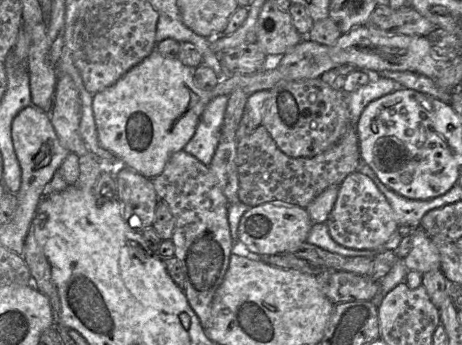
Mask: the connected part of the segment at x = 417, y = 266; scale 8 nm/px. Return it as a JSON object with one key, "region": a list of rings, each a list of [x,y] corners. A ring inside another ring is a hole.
{"region":[[[414,228],[411,232],[412,248],[403,263],[409,272],[424,274],[429,271],[439,270],[440,255],[437,245],[431,237],[421,228]]]}

